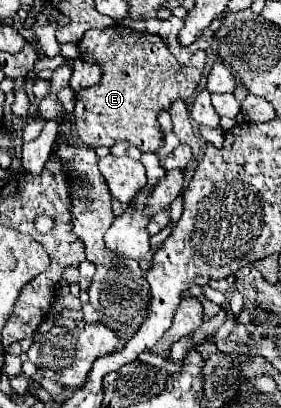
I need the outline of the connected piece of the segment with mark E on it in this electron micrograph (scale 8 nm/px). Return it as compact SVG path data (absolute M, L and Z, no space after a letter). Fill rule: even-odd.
M112 25L106 29L90 29L78 43L80 55L86 61L102 65L104 73L100 83L92 85L90 89L80 89L76 93L76 109L74 109L74 131L86 147L112 147L120 141L128 141L136 145L140 151L156 151L162 145L162 131L156 121L160 109L168 109L176 99L190 99L196 95L196 87L206 69L206 53L196 51L190 59L190 65L180 65L174 55L168 51L166 43L158 35L140 33L124 25Z

